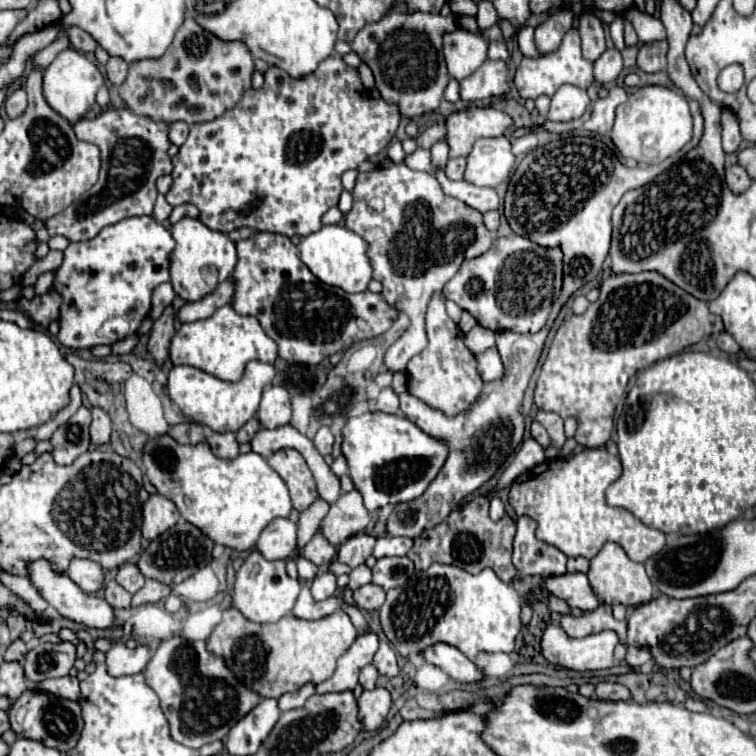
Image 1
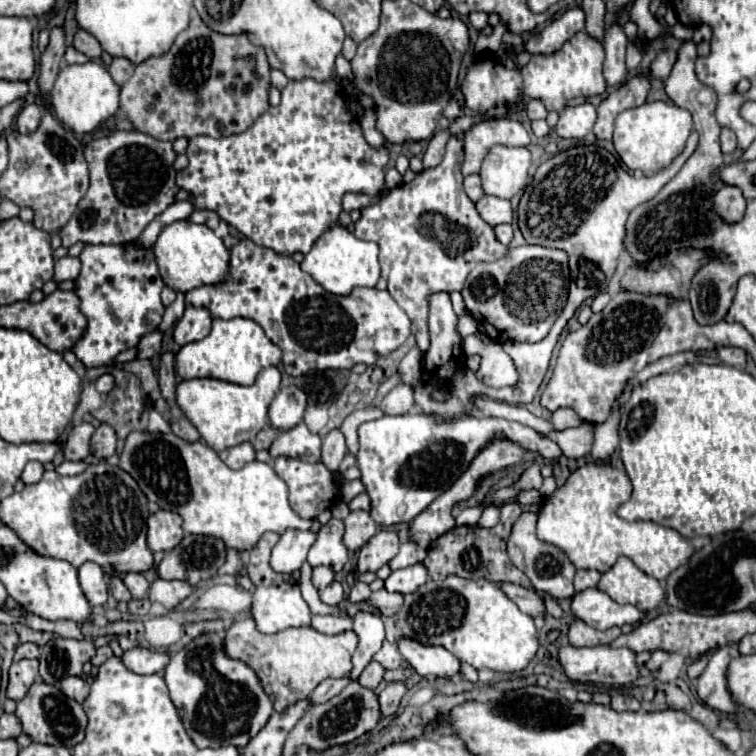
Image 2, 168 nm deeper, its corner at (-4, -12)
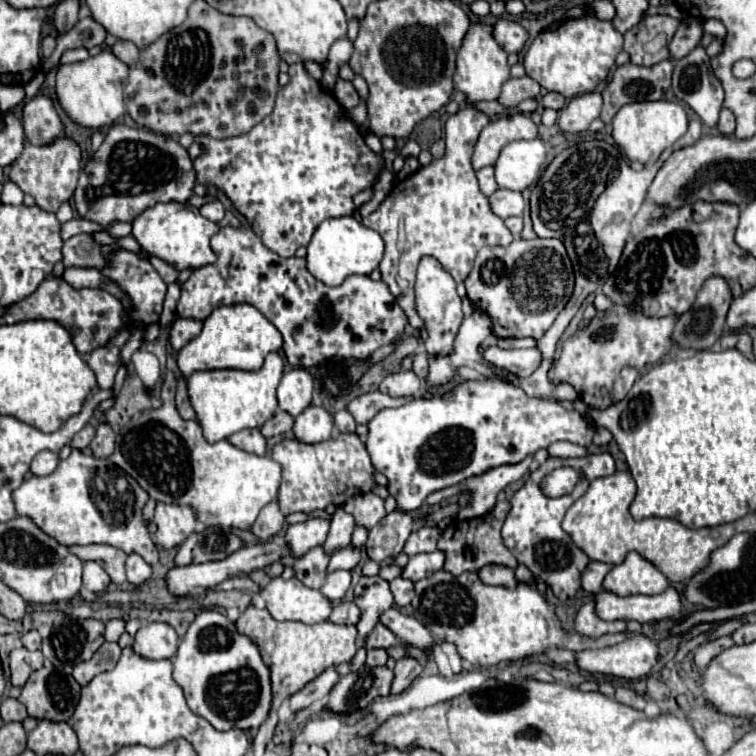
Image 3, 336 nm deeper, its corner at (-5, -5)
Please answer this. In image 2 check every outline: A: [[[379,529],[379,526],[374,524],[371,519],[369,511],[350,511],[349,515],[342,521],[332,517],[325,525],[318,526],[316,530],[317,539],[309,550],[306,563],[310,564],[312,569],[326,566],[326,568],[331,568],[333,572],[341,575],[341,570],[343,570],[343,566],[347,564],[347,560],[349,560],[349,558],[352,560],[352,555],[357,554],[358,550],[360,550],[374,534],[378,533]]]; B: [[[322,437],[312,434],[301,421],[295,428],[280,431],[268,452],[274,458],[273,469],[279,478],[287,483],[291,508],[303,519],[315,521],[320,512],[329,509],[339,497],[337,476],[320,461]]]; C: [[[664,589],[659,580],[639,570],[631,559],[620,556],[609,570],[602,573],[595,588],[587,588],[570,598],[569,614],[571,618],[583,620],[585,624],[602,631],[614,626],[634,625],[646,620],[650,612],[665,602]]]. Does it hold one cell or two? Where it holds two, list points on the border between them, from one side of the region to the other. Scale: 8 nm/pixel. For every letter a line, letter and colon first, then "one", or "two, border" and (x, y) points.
A: two, border (342, 521), (344, 528), (341, 538), (342, 543), (352, 554)
B: two, border (274, 459), (277, 456), (285, 455), (298, 457), (310, 463), (319, 461)
C: two, border (596, 588), (604, 591), (618, 603), (635, 605), (647, 615)

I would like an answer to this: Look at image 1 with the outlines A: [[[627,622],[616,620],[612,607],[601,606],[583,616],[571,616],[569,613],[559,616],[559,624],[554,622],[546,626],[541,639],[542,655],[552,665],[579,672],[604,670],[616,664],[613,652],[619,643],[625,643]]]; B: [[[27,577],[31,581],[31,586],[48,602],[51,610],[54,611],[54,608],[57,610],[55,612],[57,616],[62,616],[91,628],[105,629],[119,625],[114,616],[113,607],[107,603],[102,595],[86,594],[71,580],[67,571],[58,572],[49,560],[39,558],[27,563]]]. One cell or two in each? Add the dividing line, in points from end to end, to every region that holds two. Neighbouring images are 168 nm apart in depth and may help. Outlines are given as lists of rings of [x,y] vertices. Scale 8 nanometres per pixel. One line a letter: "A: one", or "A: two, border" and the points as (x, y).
A: two, border (559, 623), (572, 637), (578, 638), (593, 632), (609, 629), (619, 637), (620, 642)
B: one

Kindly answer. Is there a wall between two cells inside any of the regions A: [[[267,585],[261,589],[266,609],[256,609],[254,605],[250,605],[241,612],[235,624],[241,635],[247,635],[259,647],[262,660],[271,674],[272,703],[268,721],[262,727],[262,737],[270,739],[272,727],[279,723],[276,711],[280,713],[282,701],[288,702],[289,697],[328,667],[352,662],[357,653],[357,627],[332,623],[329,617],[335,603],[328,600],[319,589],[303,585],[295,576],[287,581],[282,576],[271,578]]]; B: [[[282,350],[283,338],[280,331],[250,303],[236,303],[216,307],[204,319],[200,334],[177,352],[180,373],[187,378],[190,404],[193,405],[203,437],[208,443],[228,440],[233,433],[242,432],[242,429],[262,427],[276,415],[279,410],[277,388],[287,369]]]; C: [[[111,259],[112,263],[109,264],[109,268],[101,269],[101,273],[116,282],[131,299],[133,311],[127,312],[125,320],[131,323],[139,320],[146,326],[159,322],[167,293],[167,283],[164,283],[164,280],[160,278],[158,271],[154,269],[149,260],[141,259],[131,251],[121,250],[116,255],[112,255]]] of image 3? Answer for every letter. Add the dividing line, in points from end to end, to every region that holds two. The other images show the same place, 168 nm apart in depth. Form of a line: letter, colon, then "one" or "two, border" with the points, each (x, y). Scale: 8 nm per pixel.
A: two, border (267, 608), (278, 620), (300, 620), (308, 624), (328, 620)
B: two, border (281, 353), (278, 351), (270, 352), (256, 370), (237, 368), (195, 370), (187, 378)
C: one

